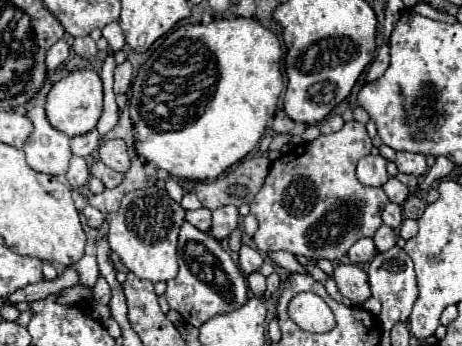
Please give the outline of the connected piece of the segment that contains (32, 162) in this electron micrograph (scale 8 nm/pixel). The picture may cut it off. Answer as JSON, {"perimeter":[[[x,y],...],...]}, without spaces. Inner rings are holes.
{"perimeter":[[[41,95],[37,103],[27,111],[27,117],[33,123],[33,133],[23,145],[23,151],[27,155],[27,165],[35,171],[47,173],[47,175],[65,175],[71,159],[69,149],[69,137],[61,131],[57,131],[47,115],[45,115],[45,97]]]}

